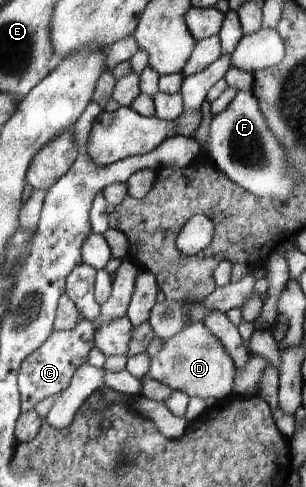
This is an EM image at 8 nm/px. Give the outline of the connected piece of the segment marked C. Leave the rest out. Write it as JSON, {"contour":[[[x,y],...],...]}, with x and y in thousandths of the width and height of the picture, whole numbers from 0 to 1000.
{"contour":[[[271,655],[235,680],[183,678],[137,717],[118,719],[75,745],[62,774],[72,803],[72,846],[98,848],[124,830],[173,811],[216,803],[239,784],[252,762],[291,743],[291,731],[314,710],[320,669],[297,655]]]}

